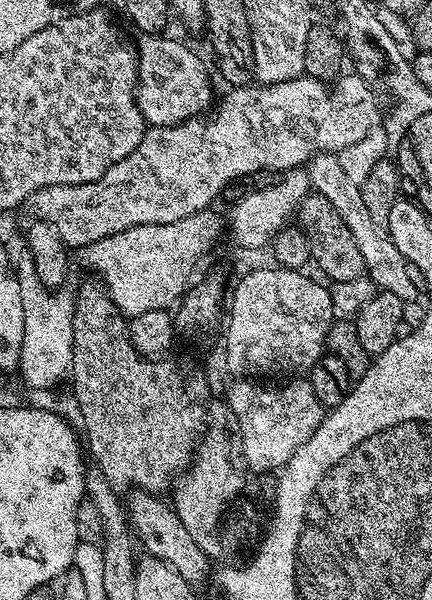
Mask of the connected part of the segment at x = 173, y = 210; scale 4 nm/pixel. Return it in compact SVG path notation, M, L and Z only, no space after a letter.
M307 75L295 77L293 81L283 81L274 85L261 85L259 83L249 83L239 87L229 88L228 94L224 97L224 102L211 115L201 116L199 119L184 121L181 125L158 125L147 130L144 138L121 161L115 162L105 172L104 175L96 182L78 183L77 185L68 186L48 186L45 189L39 189L32 194L26 201L27 207L32 208L32 213L37 222L49 225L51 229L60 237L69 250L83 250L85 245L93 245L102 239L106 239L110 235L118 235L118 231L126 231L130 227L142 227L143 225L169 225L170 223L178 223L182 219L186 219L195 213L203 213L209 208L208 205L215 197L219 198L223 194L224 188L231 185L234 181L251 178L251 173L276 173L287 171L289 169L299 169L305 163L312 160L318 153L335 153L339 154L341 149L350 147L350 143L358 143L358 139L362 139L365 135L370 135L370 131L377 128L382 121L382 109L380 113L380 105L376 102L377 94L372 94L373 86L369 82L364 81L361 77L355 75L341 75L335 81L329 83L327 81L319 81Z

